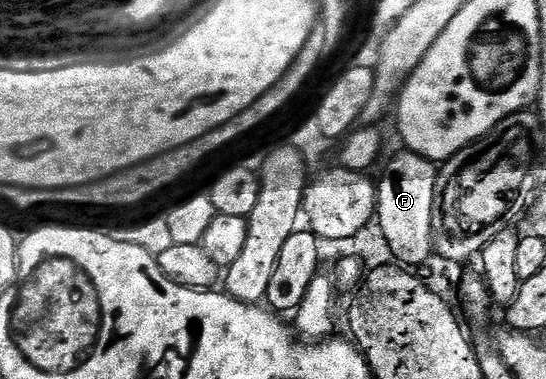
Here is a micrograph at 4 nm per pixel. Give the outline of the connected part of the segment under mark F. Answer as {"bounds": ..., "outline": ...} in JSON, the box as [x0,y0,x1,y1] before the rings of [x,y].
{"bounds":[375,153,438,268],"outline":[[[400,153],[386,164],[385,171],[381,174],[381,182],[379,178],[376,183],[375,221],[381,226],[394,259],[406,267],[417,268],[413,266],[423,265],[429,257],[432,259],[435,254],[431,220],[437,191],[438,167],[426,158],[419,157],[418,154]]]}

